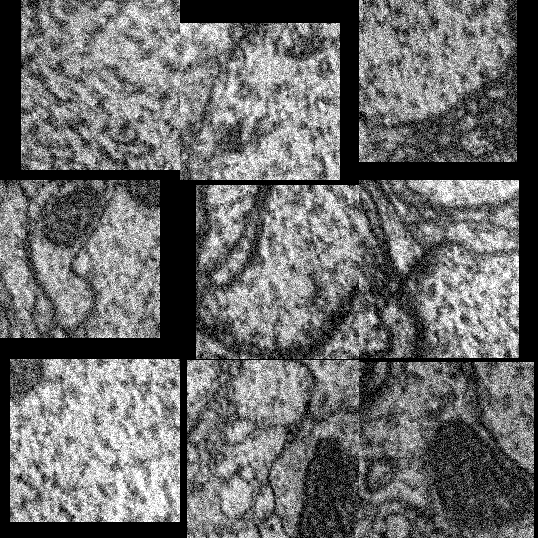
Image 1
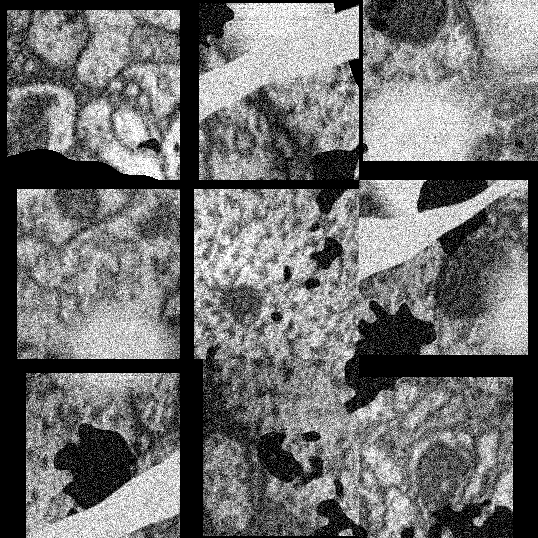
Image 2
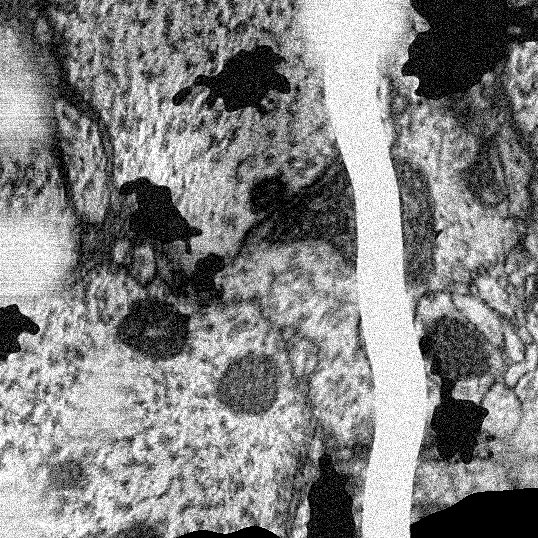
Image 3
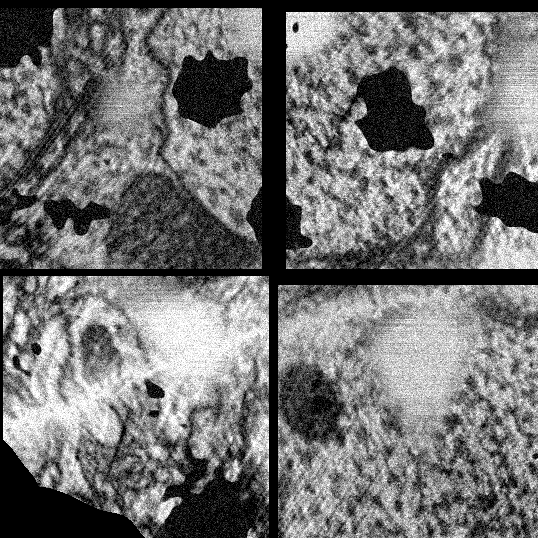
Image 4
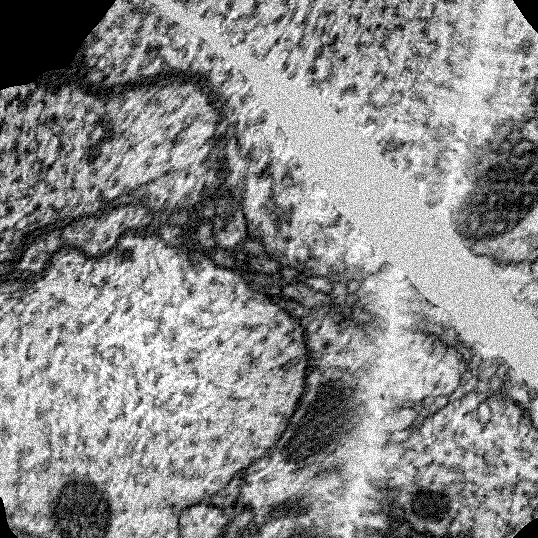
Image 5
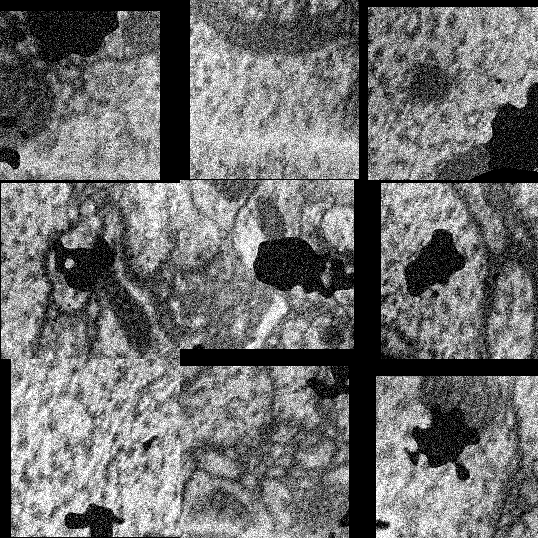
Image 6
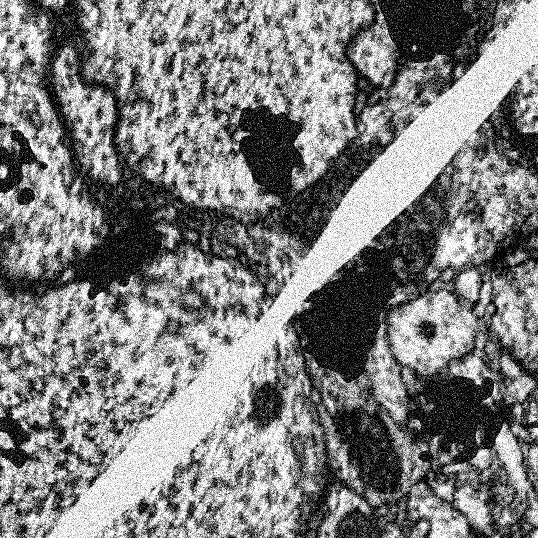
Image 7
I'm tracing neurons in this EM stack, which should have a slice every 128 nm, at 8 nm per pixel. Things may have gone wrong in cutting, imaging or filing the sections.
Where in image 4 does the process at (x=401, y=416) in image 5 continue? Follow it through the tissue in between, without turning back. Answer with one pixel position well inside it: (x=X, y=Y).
(x=61, y=284)

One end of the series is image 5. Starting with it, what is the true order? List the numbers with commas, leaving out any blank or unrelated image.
5, 1, 7, 4, 3, 2, 6

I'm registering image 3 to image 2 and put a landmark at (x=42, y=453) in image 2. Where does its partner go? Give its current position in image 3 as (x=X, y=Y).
(x=242, y=114)

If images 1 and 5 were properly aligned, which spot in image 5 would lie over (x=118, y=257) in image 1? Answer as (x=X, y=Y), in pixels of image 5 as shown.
(x=155, y=504)

